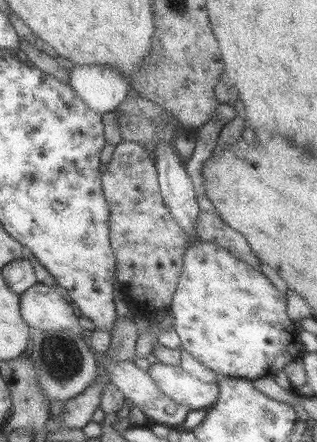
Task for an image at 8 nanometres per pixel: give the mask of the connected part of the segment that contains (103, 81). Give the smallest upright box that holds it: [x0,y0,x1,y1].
[68,64,131,114]

